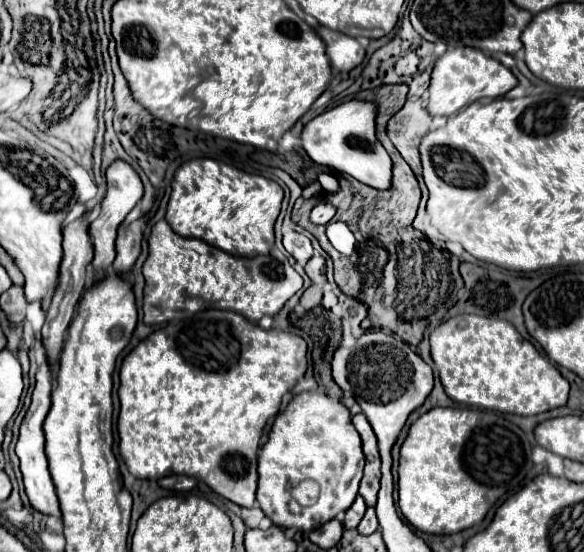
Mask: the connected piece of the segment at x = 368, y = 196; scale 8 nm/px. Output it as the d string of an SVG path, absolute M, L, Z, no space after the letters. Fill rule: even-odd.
M391 144L387 148L393 156L393 186L391 190L379 192L373 190L355 178L343 174L341 190L337 194L319 194L309 200L297 198L293 206L293 222L311 232L321 248L333 258L335 264L335 282L339 288L353 298L363 300L369 306L369 314L363 320L363 328L389 328L401 336L407 344L419 344L423 332L429 326L429 316L437 312L437 320L443 318L449 306L455 304L457 292L463 288L463 278L459 274L459 258L445 248L433 246L425 236L415 236L417 230L411 226L419 208L421 190L419 182L409 168L409 164L399 156L399 150ZM323 202L335 204L335 220L349 224L351 232L357 238L357 252L353 256L343 256L335 252L329 244L325 230L319 230L309 220L309 214L315 204Z

